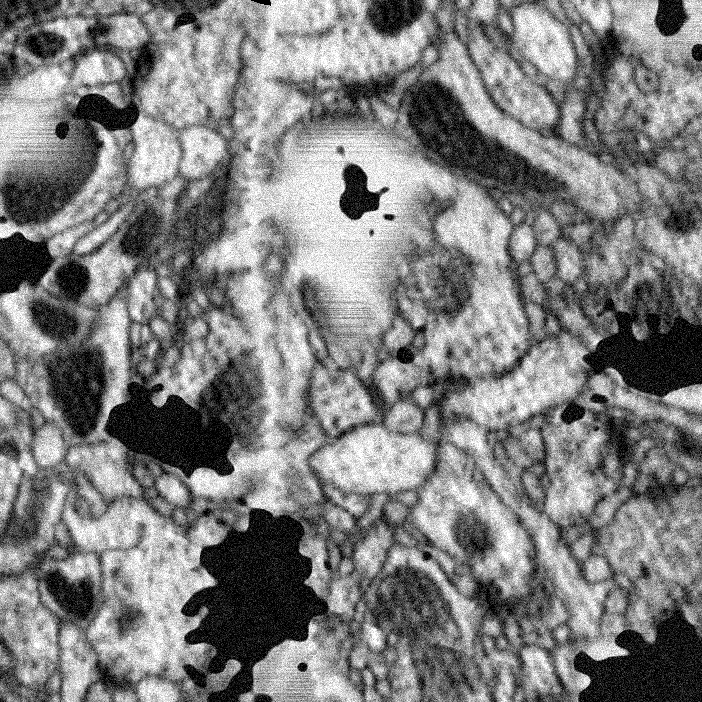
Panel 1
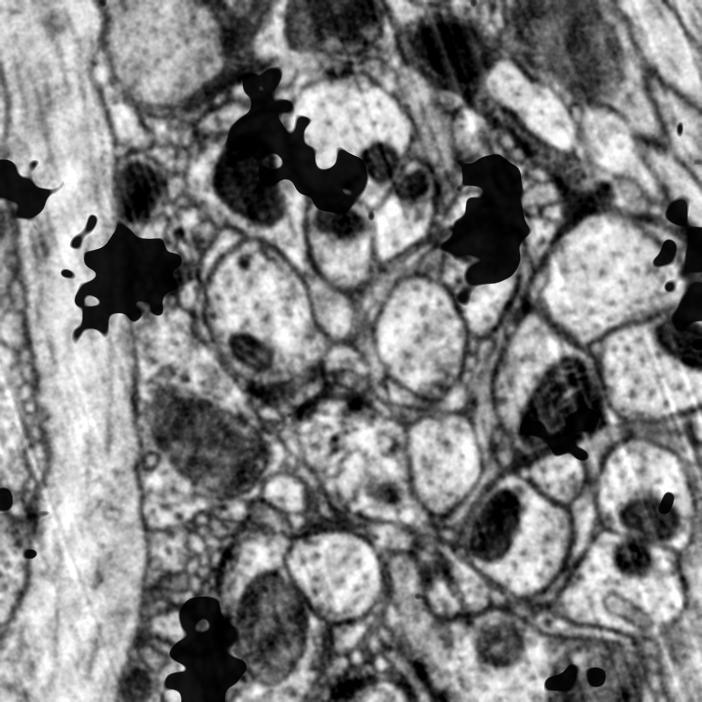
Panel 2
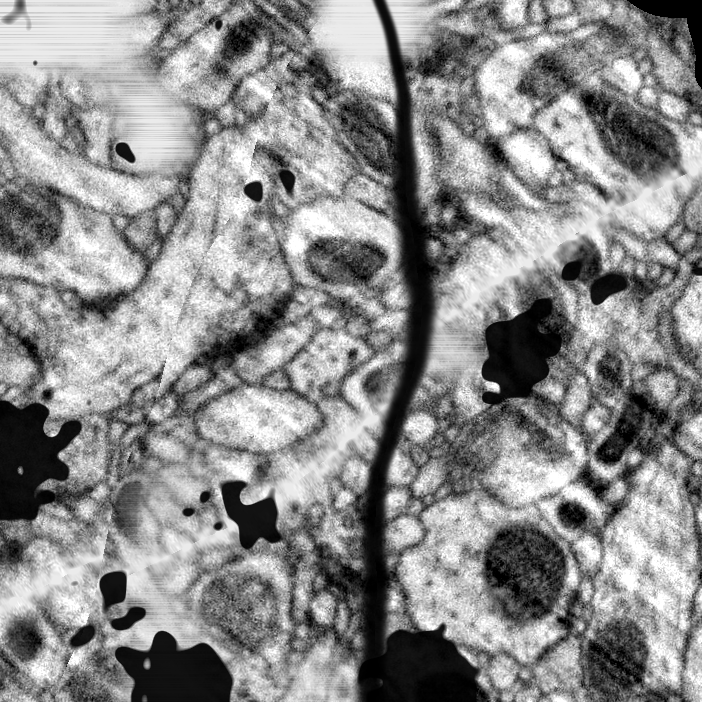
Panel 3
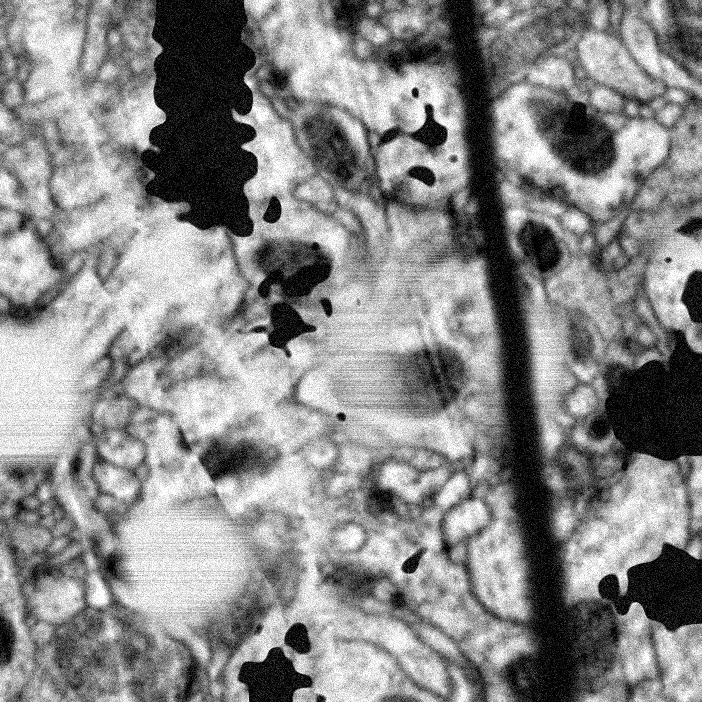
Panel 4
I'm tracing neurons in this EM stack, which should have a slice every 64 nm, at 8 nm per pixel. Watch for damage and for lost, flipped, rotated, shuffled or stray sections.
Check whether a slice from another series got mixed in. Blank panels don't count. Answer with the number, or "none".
2

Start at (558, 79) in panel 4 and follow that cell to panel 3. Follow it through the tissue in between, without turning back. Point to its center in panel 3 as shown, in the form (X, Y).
(623, 73)

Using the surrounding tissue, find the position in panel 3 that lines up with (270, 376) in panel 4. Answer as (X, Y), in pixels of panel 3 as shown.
(314, 368)

